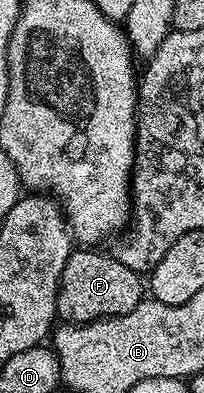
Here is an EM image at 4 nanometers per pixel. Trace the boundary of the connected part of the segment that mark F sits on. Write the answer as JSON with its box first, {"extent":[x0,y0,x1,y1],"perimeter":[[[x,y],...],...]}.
{"extent":[55,250,147,324],"perimeter":[[[74,250],[69,253],[67,266],[62,268],[61,288],[55,294],[55,303],[60,319],[65,322],[90,324],[106,316],[122,316],[135,310],[147,292],[138,272],[128,268],[116,255],[104,256],[101,250]]]}

